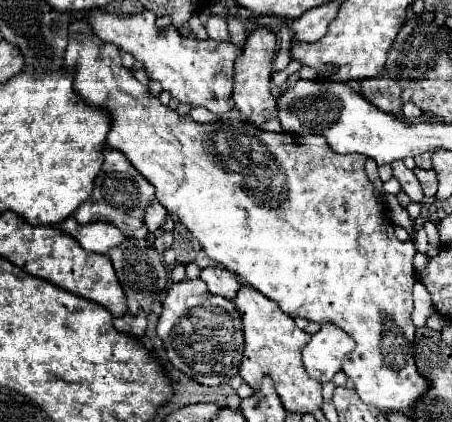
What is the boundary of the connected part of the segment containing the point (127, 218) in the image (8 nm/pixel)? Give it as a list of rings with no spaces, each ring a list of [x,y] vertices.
[[[104,148],[102,152],[104,162],[94,180],[94,190],[90,198],[76,210],[74,218],[78,224],[92,224],[92,222],[112,222],[122,230],[122,234],[130,238],[148,238],[150,232],[144,224],[144,214],[148,206],[154,202],[154,186],[134,170],[128,158],[122,152],[112,148]]]

